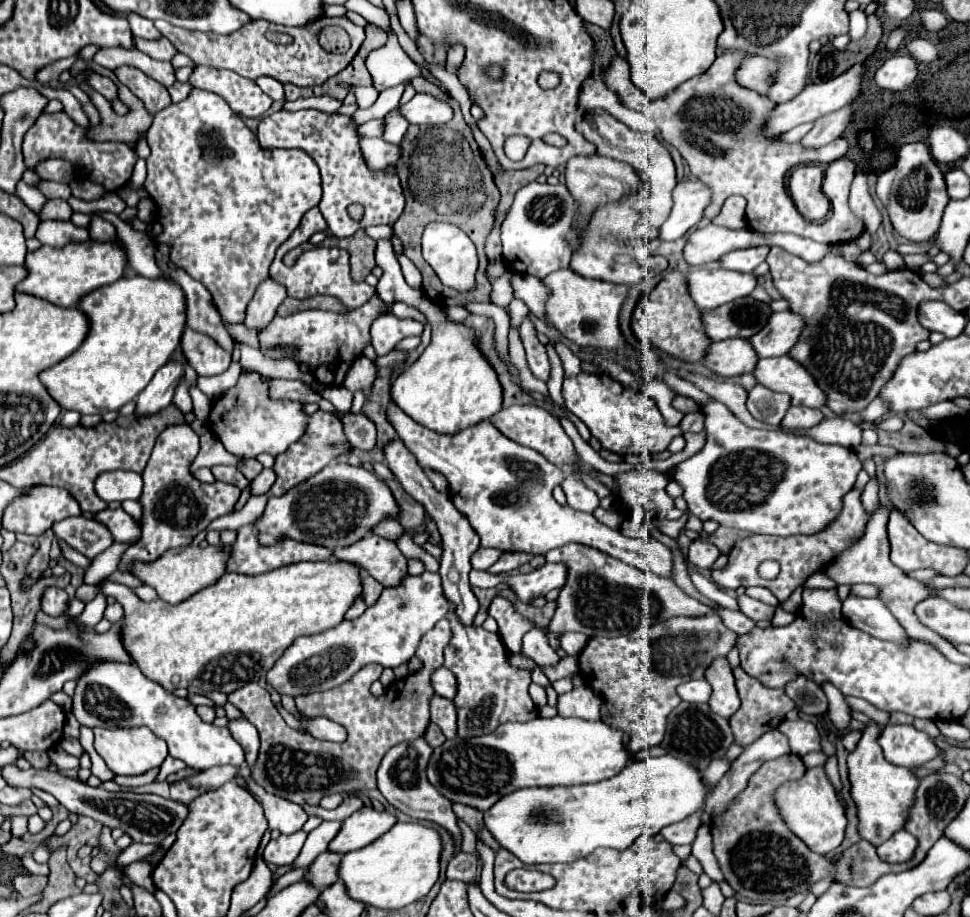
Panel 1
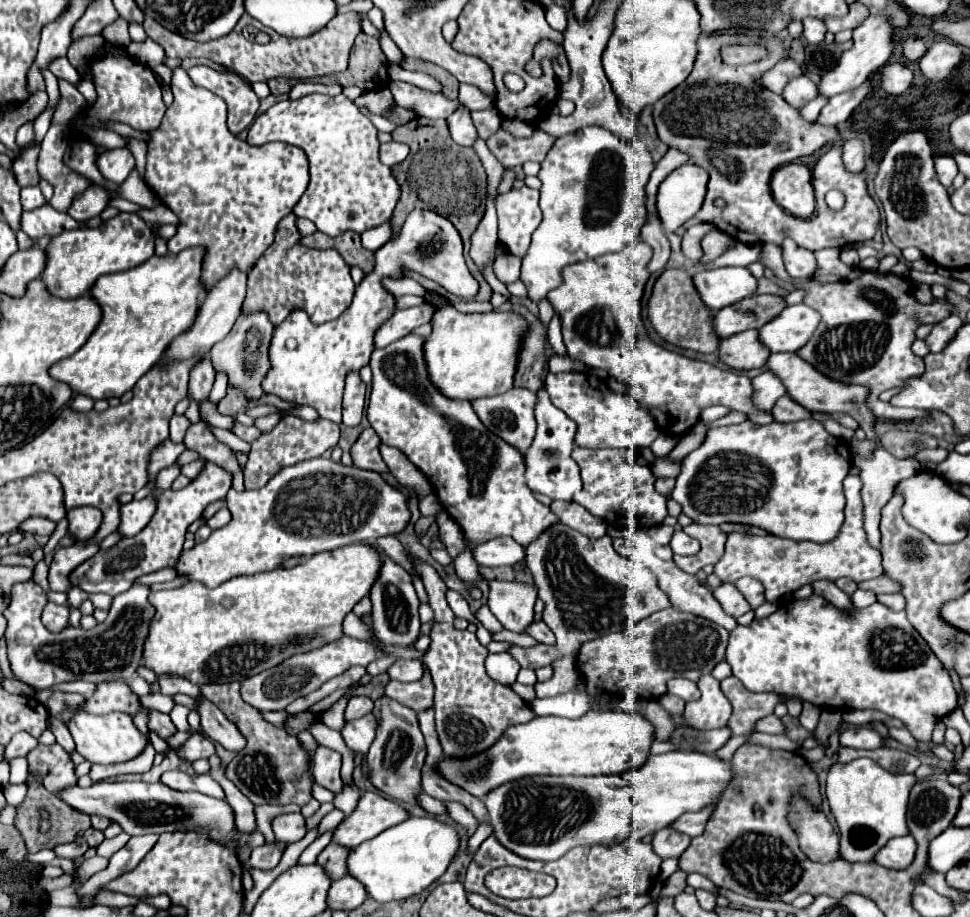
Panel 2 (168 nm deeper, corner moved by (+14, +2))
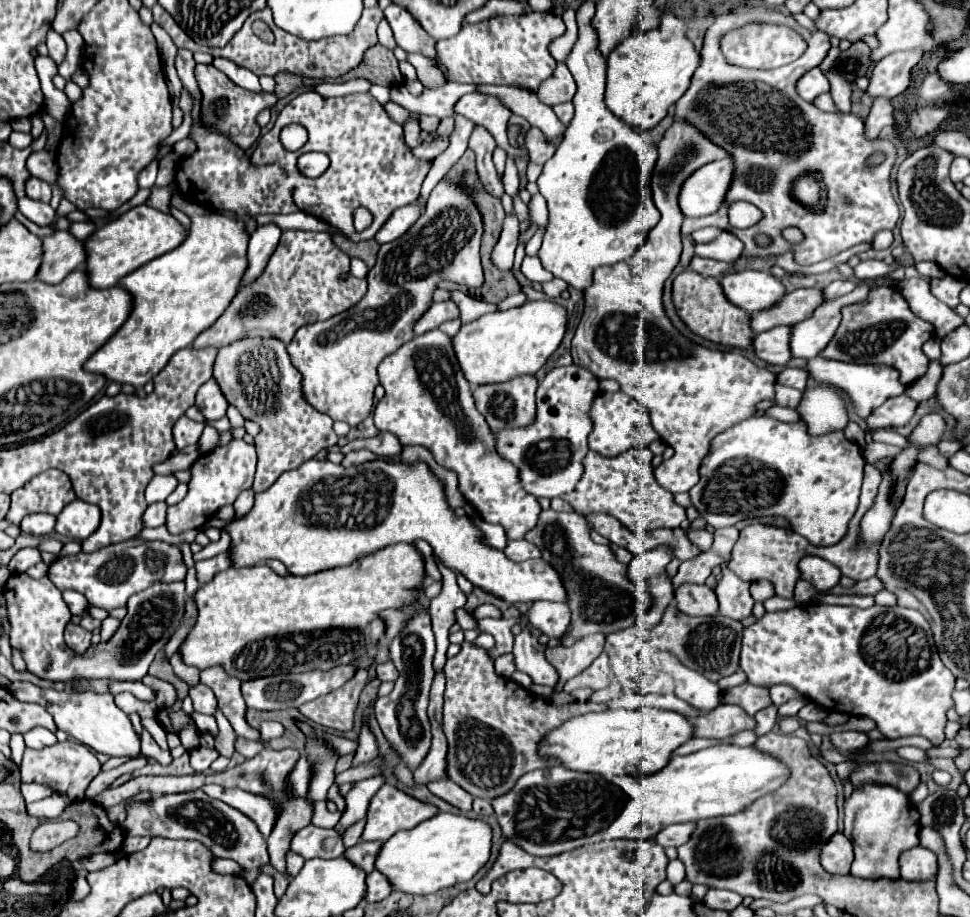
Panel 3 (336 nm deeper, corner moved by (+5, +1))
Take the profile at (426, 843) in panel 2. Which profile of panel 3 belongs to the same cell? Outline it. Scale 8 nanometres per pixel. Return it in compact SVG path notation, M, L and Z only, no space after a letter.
M438 812L422 824L396 832L392 838L388 838L382 844L374 866L388 878L394 890L424 896L454 886L456 882L470 880L490 858L490 846L492 830L484 820Z

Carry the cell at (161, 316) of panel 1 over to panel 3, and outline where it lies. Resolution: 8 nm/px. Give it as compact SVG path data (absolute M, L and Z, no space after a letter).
M174 194L170 204L190 216L192 228L186 240L178 248L174 248L170 254L164 254L162 258L148 262L140 270L134 270L134 274L128 274L126 278L122 278L122 282L118 282L118 286L122 286L132 296L132 312L128 320L122 324L122 328L104 346L100 346L84 364L86 372L102 374L108 382L142 388L166 366L172 354L176 354L178 350L186 346L192 346L196 336L204 332L206 328L210 328L214 320L222 316L222 312L228 308L228 304L238 292L240 276L244 274L244 268L246 268L248 234L244 232L244 222L218 216L214 214L214 210L194 204L184 194Z

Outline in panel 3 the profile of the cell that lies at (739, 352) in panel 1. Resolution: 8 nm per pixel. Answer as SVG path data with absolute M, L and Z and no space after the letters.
M788 326L770 328L762 334L756 334L756 338L752 342L752 350L766 364L786 366L786 362L792 358L788 338L790 338L790 328Z

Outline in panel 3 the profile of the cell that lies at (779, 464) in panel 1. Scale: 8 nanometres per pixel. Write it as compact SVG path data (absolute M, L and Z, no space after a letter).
M758 414L720 432L710 442L710 450L700 464L700 482L690 488L688 494L700 516L712 528L734 526L748 518L782 516L790 522L790 528L804 536L810 544L832 546L846 536L848 524L858 508L864 464L862 448L856 442L850 442L840 430L812 436L802 420L786 424Z

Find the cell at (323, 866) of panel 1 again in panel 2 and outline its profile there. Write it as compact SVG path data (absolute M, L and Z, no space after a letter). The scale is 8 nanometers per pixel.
M331 843L319 853L317 863L325 867L331 879L341 879L347 875L347 855L349 855L349 847Z

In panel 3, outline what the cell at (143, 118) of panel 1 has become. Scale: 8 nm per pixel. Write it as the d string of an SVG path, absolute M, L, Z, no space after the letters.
M153 187L147 204L166 214L170 214L169 202L172 197L171 194L172 193L169 187Z

